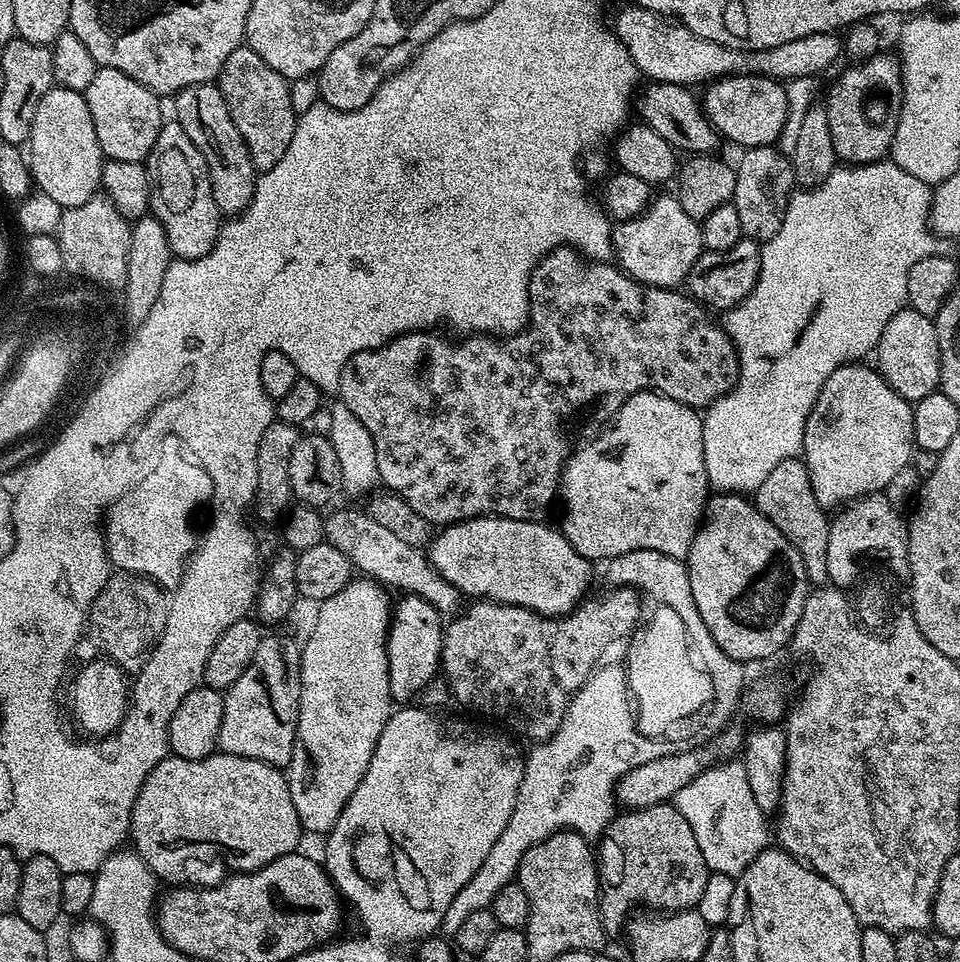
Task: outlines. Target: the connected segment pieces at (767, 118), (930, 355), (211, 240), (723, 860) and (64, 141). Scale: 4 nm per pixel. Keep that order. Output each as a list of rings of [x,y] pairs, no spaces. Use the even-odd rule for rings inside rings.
[[[757,75],[723,76],[721,80],[709,83],[703,92],[704,115],[725,141],[733,140],[744,150],[767,148],[779,141],[788,113],[786,90],[781,81]]]
[[[907,306],[894,314],[894,318],[886,322],[886,330],[882,330],[882,338],[876,344],[874,364],[884,381],[904,400],[915,402],[926,398],[926,394],[937,391],[940,388],[940,351],[933,317],[918,314],[918,310]]]
[[[175,122],[165,123],[158,134],[158,142],[150,150],[146,161],[152,183],[151,215],[162,222],[173,257],[197,260],[216,244],[222,227],[222,214],[214,202],[210,174],[198,146],[186,138],[186,130]]]
[[[739,759],[732,760],[729,764],[713,763],[712,767],[690,786],[686,786],[681,792],[678,807],[682,818],[690,822],[690,830],[694,830],[694,838],[698,838],[698,850],[702,850],[702,858],[706,858],[706,866],[709,873],[717,872],[733,878],[743,877],[744,871],[758,858],[758,854],[769,847],[768,824],[766,813],[754,802],[754,794],[750,791],[750,778],[746,778],[746,770]]]
[[[53,86],[49,90],[42,102],[38,102],[38,110],[34,110],[34,126],[30,130],[26,152],[30,157],[30,171],[35,187],[50,194],[60,209],[82,206],[82,202],[97,195],[106,157],[98,146],[98,134],[94,134],[94,118],[90,118],[90,106],[86,106],[83,92],[59,86]]]

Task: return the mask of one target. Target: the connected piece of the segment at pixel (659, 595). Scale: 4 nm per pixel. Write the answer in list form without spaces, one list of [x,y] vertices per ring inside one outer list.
[[[634,550],[630,554],[622,554],[607,561],[606,568],[609,585],[635,588],[645,597],[653,596],[656,604],[672,605],[676,611],[680,611],[694,638],[698,640],[699,649],[706,650],[708,644],[713,644],[714,638],[710,630],[706,630],[706,622],[702,622],[698,606],[694,606],[694,594],[690,594],[690,578],[685,561],[671,560],[666,554],[658,554],[654,550]]]

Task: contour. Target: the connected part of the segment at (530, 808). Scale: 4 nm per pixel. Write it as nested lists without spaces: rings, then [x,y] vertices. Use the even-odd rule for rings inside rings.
[[[597,667],[596,671],[588,677],[588,681],[576,691],[571,702],[568,703],[566,714],[558,726],[558,730],[552,737],[543,742],[537,743],[532,753],[527,753],[522,764],[520,773],[520,789],[518,798],[512,806],[512,817],[510,822],[504,824],[502,834],[490,846],[490,854],[478,866],[478,870],[472,873],[472,877],[464,882],[462,890],[454,894],[454,902],[443,909],[444,932],[448,938],[455,937],[458,926],[474,910],[491,908],[495,895],[503,887],[516,880],[516,871],[522,862],[522,854],[530,850],[538,842],[550,838],[555,832],[576,832],[579,836],[589,838],[600,838],[604,835],[604,829],[614,819],[614,813],[618,808],[618,801],[614,795],[616,784],[621,776],[625,776],[634,766],[642,766],[642,762],[650,762],[660,756],[660,749],[654,748],[650,743],[647,745],[641,741],[633,728],[633,715],[631,713],[633,700],[628,691],[628,673],[623,667],[604,668]]]

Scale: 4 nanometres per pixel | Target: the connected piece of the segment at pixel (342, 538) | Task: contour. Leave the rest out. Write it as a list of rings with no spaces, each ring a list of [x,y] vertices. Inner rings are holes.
[[[340,508],[337,512],[327,513],[324,516],[324,538],[327,544],[334,546],[334,550],[342,550],[342,554],[350,558],[357,573],[373,578],[391,589],[401,588],[401,593],[420,596],[441,614],[455,613],[461,607],[462,593],[450,582],[446,582],[438,570],[432,568],[427,555],[421,549],[402,542],[402,538],[384,529],[380,523],[374,522],[367,511]]]

